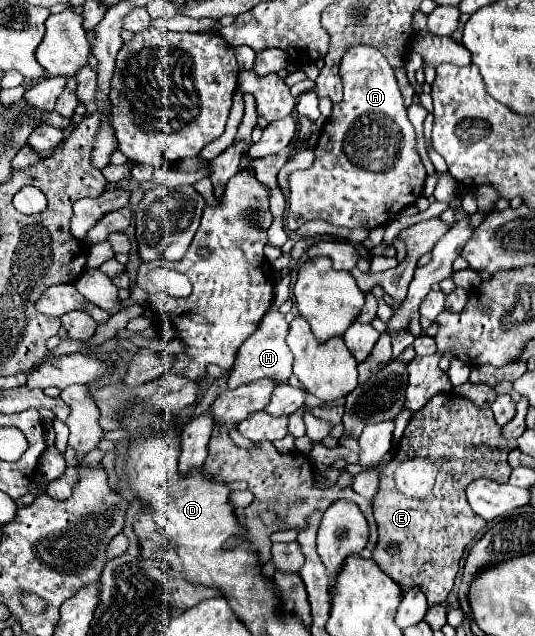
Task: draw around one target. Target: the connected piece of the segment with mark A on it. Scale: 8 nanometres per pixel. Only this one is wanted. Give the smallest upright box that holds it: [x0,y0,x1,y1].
[285,45,427,231]

